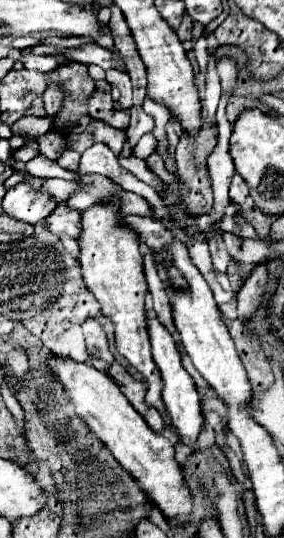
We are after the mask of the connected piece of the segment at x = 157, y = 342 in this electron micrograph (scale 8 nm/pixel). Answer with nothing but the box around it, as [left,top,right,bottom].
[145,298,203,448]

